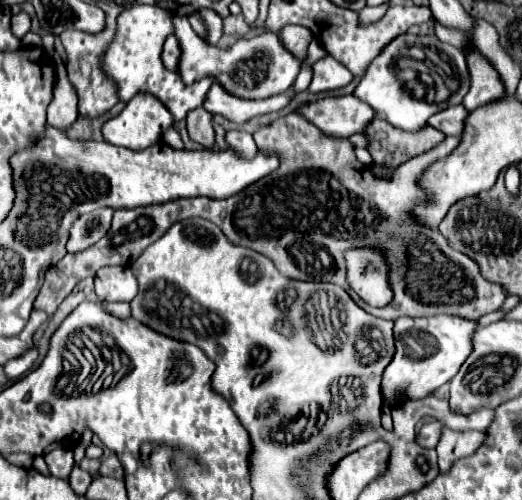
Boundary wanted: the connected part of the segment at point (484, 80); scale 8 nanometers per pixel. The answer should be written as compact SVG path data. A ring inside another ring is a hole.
M472 43L464 45L462 51L466 55L468 73L470 73L470 89L462 99L464 109L474 111L476 107L496 103L502 97L506 97L506 87L496 67Z

